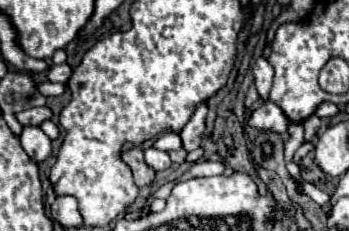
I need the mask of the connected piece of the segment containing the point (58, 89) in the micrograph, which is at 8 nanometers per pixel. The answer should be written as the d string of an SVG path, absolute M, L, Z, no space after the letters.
M46 81L46 83L40 83L40 85L38 85L38 89L40 89L46 97L58 97L58 95L62 95L62 93L66 91L66 85Z

